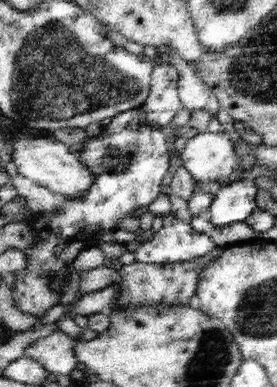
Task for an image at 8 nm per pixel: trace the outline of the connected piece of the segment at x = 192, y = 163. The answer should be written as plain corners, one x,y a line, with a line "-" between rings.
206,132
189,139
181,159
193,180
206,186
228,178
237,169
235,143
227,133

